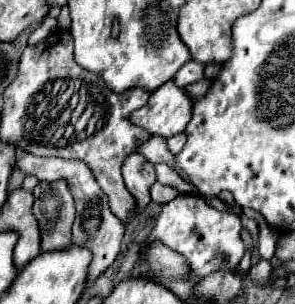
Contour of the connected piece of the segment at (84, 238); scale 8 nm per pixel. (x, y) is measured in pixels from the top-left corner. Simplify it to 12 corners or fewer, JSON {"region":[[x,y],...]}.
{"region":[[23,154],[17,168],[65,178],[75,198],[73,244],[93,252],[89,282],[113,264],[123,224],[91,168]]}

